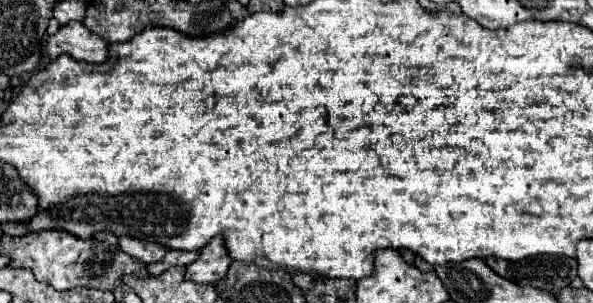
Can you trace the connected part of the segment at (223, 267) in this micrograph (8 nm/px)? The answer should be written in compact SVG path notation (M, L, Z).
M220 236L212 238L200 252L198 252L198 260L194 260L192 264L186 266L184 278L196 284L214 284L220 278L224 278L224 274L228 272L230 266L230 258L226 256L228 252L224 250L224 240Z

